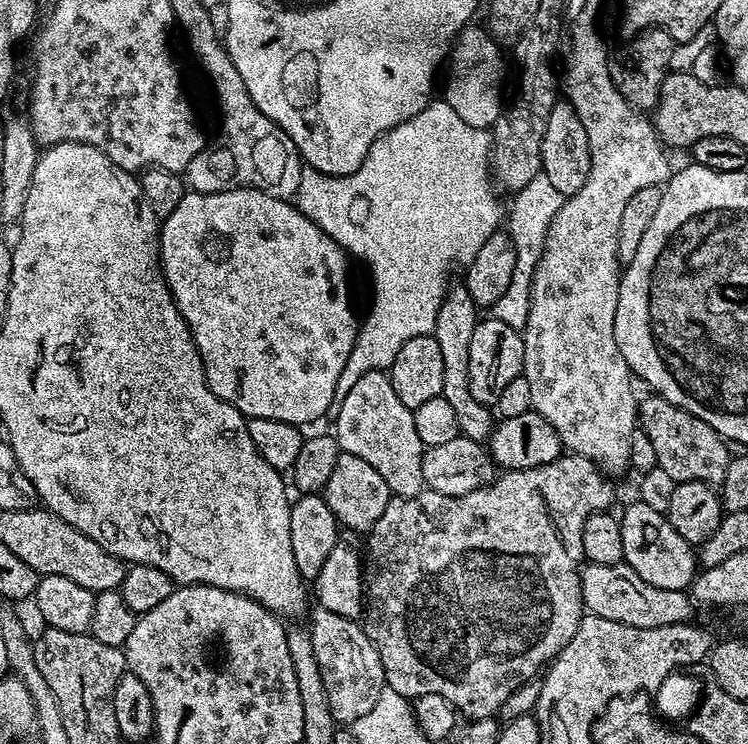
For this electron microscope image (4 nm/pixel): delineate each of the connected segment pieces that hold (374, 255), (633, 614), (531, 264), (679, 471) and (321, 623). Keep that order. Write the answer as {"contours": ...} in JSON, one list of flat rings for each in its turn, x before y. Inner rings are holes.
{"contours":[[[436,98,433,99,431,104,425,106,421,112,414,114,414,118,402,122,397,128,383,132,378,139,374,140,368,148,368,153,362,162,362,166,358,166,358,170,354,174,350,174,346,179,332,178,324,182,324,185,320,188,320,196,322,199,328,200,325,204,303,205,302,211,304,215,311,218,339,248,343,248,353,261,361,260,368,267,369,274,372,275,372,301,368,304,368,313,365,316,363,313,362,319,359,321,356,329,356,341,350,350,350,356,346,358,346,364,338,378,338,386,336,387,337,397,350,394,350,386,354,386,354,382,358,382,358,378,362,378,362,374,391,369,394,358,398,358,398,350,402,350,402,346,406,346,406,342,410,342,410,338,432,335,438,310,444,301,446,291,444,279,447,278,448,271,455,264,467,266,478,254,478,250,482,250,486,238,490,238,490,234,494,234,501,227,502,214,500,218,500,204,496,201,497,189,494,187,494,181,490,175,491,154,491,135,483,128,470,126,470,122,465,122,454,111,454,106,450,106,443,98],[344,195,348,195,348,205,344,205,344,200,340,197]],[[626,563,590,564,580,568,580,597,591,615,610,618,635,628,657,628,667,624,686,624,693,619,694,600,687,591,662,590,650,586,638,578,638,574]],[[541,171,534,178,530,178,529,182,526,182,525,186,513,195,512,200,510,216,508,218,507,215,506,218,506,231,511,241,514,242,516,252,515,268,517,275,520,277,520,282,508,286,506,294,501,296,490,312,493,319,502,321,511,328,522,330,529,313,528,289,532,285,533,271,544,249,545,234,548,232,550,222,553,221,554,214,564,204,565,197,554,189,554,186,550,183,550,178,546,177,546,174]],[[648,394,638,404,639,431,650,438,656,455,656,467,666,470,670,478,697,480,713,486,719,486,726,478,726,466,730,459,729,445,723,436,717,434,709,424,702,422,694,414,674,406,665,396]],[[316,606,311,609,312,625,307,625,307,632,312,636,314,659,318,662,318,671,322,674,322,686,326,688,326,702,330,702,330,714,337,725,351,726,358,718,362,718,378,702,378,694,385,688,382,658,378,658,378,650,374,642,364,633,363,627,350,618,342,618,342,614,330,614,330,610]]]}

